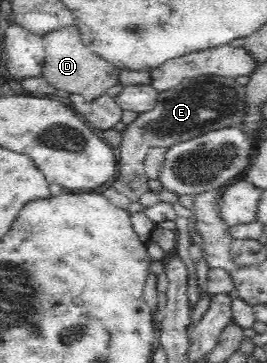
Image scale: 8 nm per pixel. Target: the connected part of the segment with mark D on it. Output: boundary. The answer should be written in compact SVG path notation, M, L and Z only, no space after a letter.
M75 24L56 29L55 33L47 33L43 41L47 47L47 61L43 67L43 77L49 83L53 83L57 90L79 94L85 101L91 102L106 94L109 87L119 84L119 71L121 70L103 61L99 55L91 53L91 49L87 49L87 45L81 43L79 28Z

